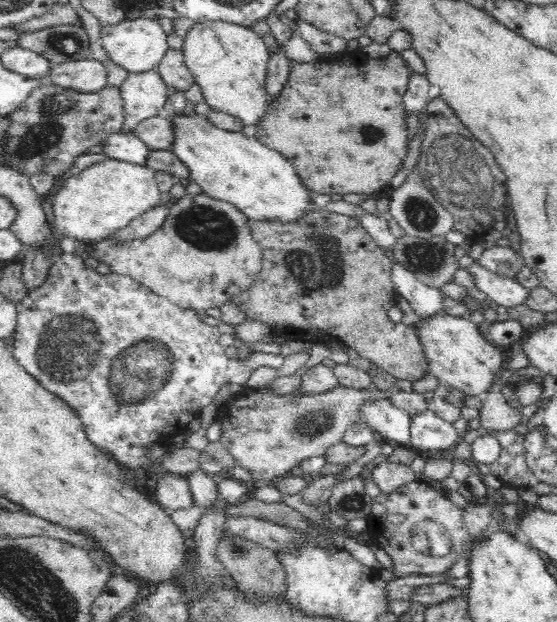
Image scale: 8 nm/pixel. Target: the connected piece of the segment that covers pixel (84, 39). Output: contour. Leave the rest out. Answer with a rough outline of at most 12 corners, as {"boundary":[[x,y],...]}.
{"boundary":[[74,24],[24,32],[17,45],[50,63],[91,57]]}

